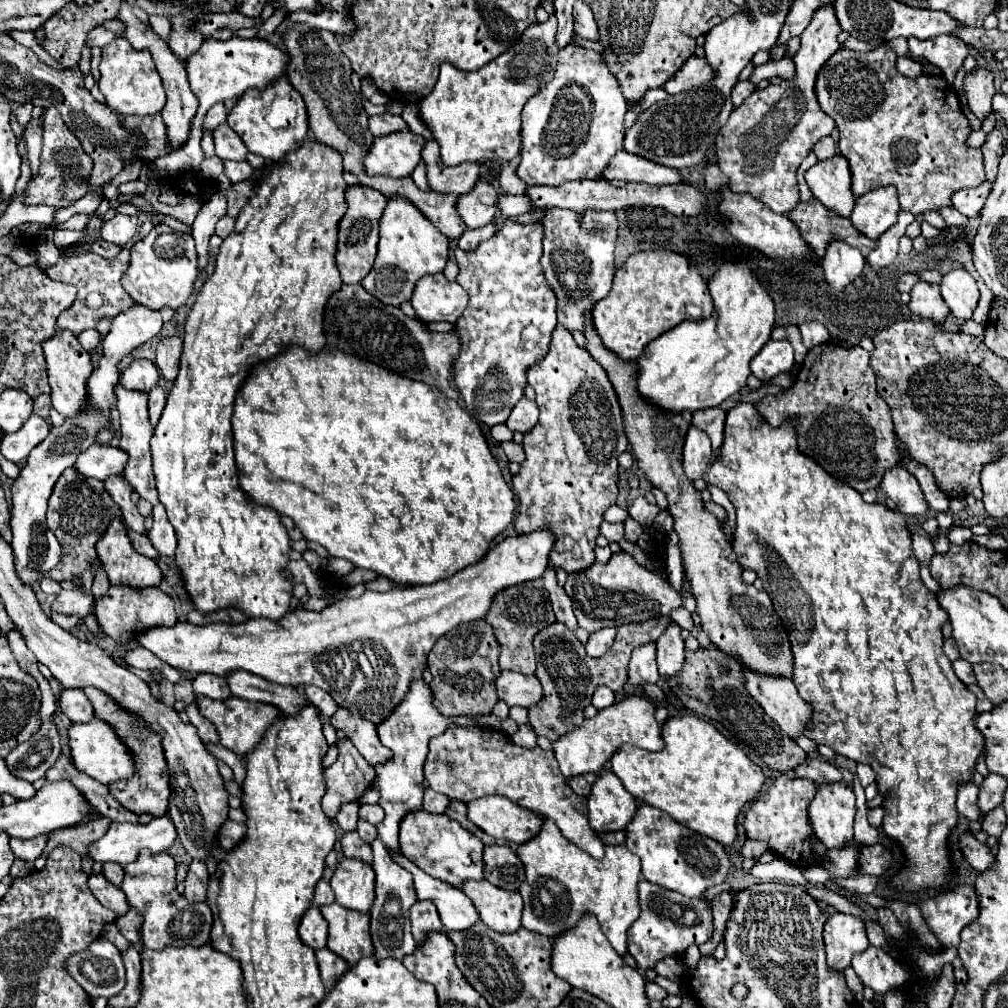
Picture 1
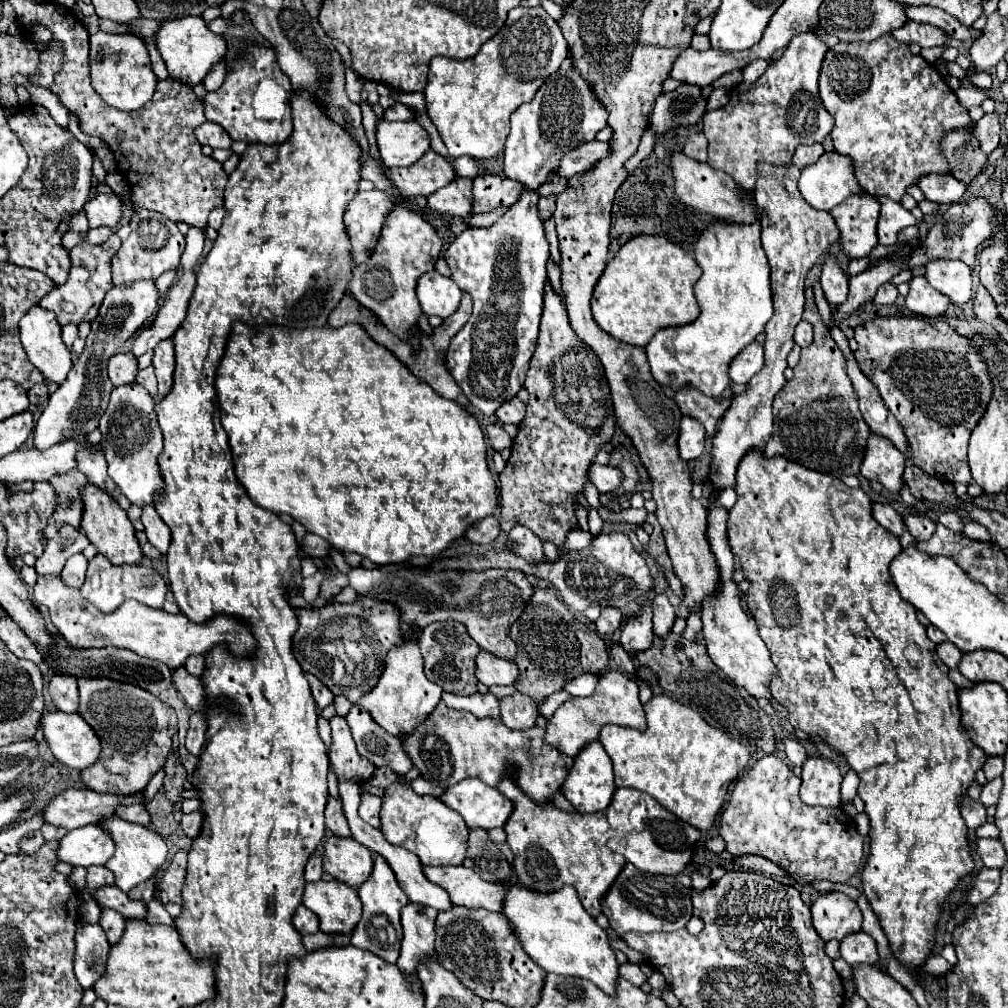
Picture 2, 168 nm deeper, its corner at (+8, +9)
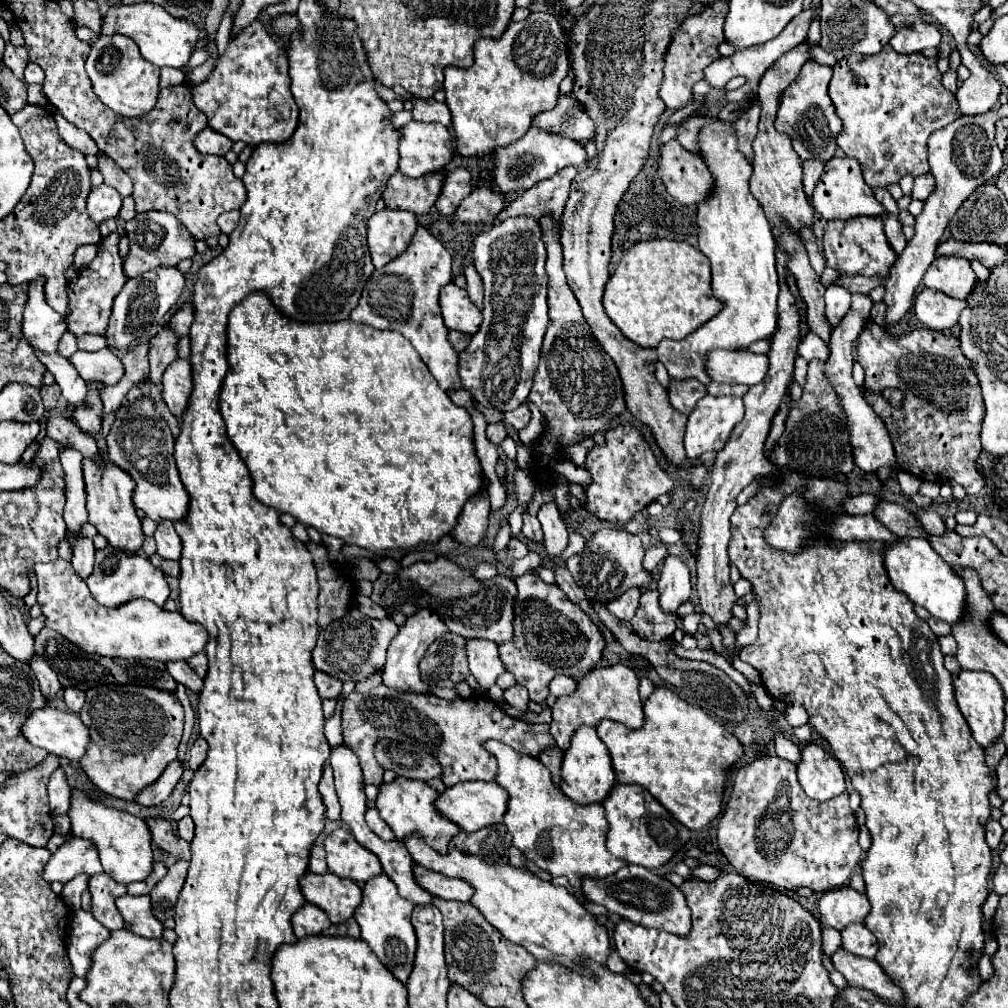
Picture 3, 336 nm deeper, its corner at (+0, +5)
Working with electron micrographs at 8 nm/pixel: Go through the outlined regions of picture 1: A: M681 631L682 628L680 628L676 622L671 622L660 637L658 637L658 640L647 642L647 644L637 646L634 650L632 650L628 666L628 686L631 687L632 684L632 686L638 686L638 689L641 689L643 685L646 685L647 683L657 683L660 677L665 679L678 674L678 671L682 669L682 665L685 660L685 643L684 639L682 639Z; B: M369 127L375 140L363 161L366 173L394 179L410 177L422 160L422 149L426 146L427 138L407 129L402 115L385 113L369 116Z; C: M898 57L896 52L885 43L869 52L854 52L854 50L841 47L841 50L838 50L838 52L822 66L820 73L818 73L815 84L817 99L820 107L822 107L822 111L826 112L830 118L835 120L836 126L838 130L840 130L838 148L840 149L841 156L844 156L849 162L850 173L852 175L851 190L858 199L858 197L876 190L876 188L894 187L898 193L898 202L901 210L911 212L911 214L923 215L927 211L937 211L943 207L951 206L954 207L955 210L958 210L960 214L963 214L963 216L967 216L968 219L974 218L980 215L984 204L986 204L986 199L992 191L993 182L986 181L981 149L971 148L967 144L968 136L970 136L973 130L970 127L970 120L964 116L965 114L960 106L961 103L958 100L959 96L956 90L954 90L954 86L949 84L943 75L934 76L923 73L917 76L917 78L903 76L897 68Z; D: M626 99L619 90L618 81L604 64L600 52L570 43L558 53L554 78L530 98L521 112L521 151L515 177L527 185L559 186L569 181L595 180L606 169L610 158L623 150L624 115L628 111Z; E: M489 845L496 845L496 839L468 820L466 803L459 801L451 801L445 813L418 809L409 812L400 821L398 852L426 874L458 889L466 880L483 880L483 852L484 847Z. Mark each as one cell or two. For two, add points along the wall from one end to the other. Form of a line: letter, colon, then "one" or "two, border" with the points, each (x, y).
A: two, border (656, 641), (656, 664), (657, 672), (660, 676)
B: two, border (406, 129), (390, 133), (375, 137)
C: two, border (985, 181), (978, 185), (964, 186), (957, 189), (950, 196), (951, 205)
D: one
E: two, border (444, 813), (473, 833), (485, 845)

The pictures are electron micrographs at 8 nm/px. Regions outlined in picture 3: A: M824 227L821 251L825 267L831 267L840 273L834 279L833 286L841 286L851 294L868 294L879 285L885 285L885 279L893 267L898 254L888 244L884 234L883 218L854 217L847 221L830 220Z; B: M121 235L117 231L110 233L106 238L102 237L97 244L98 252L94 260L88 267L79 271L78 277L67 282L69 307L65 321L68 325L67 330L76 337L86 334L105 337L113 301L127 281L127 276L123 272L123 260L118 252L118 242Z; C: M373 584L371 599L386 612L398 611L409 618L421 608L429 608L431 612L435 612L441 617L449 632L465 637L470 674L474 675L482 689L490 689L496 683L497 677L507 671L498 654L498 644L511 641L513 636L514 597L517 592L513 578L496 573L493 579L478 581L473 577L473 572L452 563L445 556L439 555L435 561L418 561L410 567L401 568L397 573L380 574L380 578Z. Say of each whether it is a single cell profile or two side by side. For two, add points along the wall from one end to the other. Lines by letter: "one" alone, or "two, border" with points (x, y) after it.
A: two, border (840, 274), (862, 274), (867, 277), (874, 276), (884, 279)
B: one
C: two, border (465, 638), (488, 639), (493, 640), (497, 644)

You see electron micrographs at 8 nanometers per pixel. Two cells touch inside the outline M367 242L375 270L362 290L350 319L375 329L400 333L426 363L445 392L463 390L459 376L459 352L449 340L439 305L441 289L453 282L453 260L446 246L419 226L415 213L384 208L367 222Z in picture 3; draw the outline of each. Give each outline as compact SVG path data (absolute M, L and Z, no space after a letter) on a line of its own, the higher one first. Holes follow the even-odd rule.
M388 208L375 212L367 222L367 242L375 269L382 269L402 255L417 227L415 213Z
M423 226L417 227L406 251L382 269L373 271L362 290L358 305L350 315L352 321L403 335L445 392L463 390L459 376L459 352L450 344L449 329L444 323L439 305L441 289L453 282L452 263L452 256L446 246Z

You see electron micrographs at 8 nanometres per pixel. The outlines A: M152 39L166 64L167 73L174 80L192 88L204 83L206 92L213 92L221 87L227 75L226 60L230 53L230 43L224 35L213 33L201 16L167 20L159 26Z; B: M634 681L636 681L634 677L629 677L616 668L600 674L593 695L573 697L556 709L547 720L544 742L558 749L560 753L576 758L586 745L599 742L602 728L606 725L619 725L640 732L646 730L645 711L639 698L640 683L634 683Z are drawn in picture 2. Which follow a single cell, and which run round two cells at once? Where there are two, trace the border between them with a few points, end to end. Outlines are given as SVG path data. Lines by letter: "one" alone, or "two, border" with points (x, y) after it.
A: two, border (225, 61), (216, 64), (205, 75), (203, 82)
B: one

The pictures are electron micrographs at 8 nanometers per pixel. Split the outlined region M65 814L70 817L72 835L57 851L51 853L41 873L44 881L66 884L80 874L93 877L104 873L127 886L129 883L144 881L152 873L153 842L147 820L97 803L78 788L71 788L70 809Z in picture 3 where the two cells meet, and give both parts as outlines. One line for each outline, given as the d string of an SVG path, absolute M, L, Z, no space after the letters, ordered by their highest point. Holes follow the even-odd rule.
M71 788L70 809L65 814L70 817L72 823L71 836L87 839L98 849L103 873L106 876L127 886L129 883L144 881L152 873L153 842L147 820L127 811L97 803L90 799L85 791L78 788Z
M70 836L51 853L41 877L49 884L55 881L66 884L77 875L93 877L99 873L103 873L103 867L96 846L87 839Z

